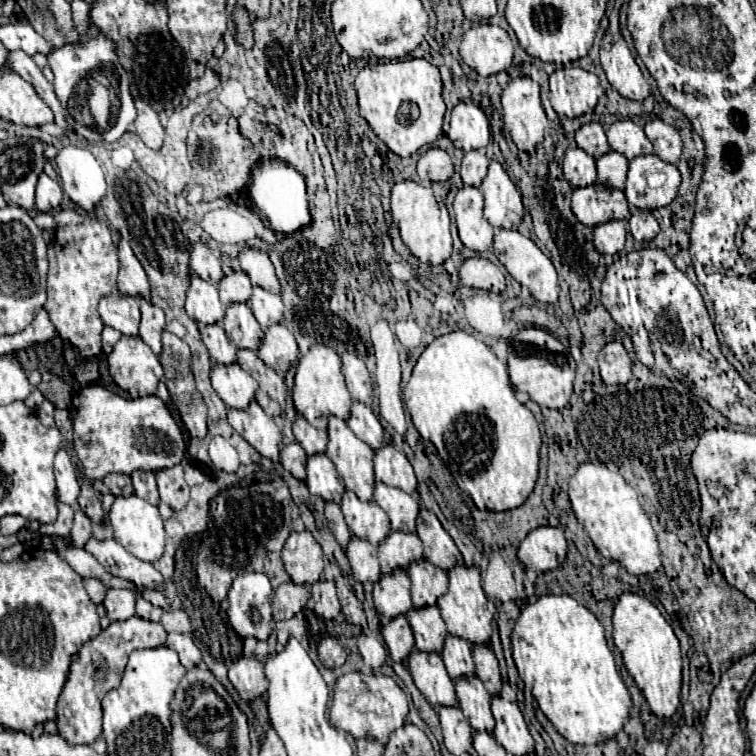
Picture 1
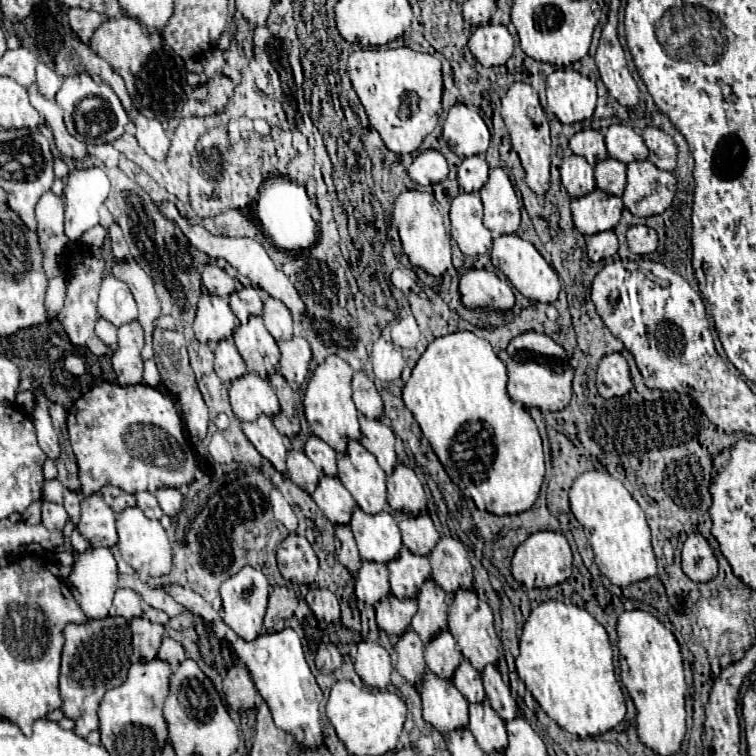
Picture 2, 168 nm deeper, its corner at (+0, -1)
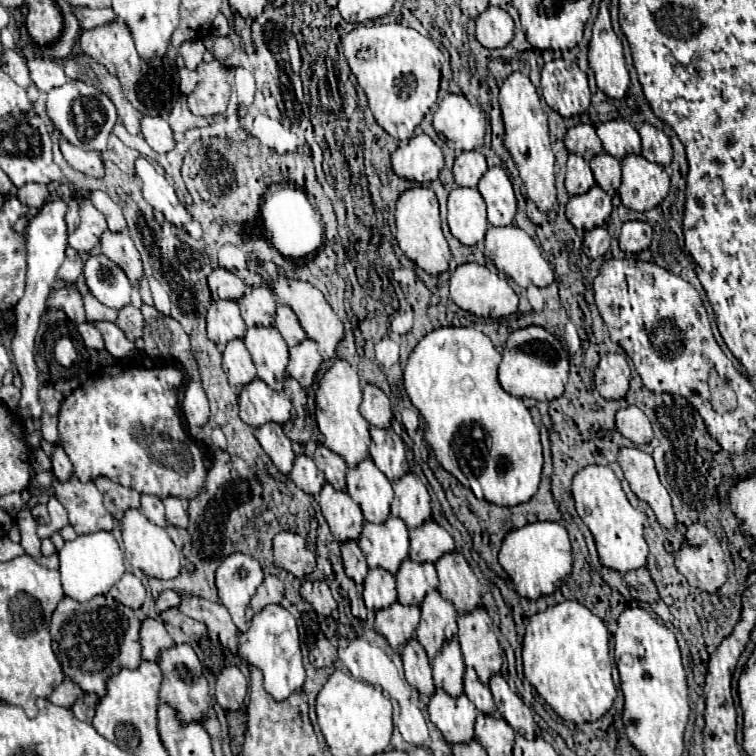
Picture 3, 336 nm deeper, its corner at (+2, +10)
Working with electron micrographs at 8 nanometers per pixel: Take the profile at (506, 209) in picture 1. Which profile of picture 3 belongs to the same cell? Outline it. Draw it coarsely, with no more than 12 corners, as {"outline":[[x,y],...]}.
{"outline":[[503,167],[479,181],[491,225],[511,225],[515,193]]}

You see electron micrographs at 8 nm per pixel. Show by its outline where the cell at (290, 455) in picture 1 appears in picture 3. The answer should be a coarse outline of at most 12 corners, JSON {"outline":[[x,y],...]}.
{"outline":[[295,457],[289,477],[305,493],[317,495],[325,477],[313,459]]}

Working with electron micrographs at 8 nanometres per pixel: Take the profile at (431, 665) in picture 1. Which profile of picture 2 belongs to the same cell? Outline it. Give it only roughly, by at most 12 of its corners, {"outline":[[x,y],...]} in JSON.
{"outline":[[427,672],[423,720],[447,736],[467,728],[469,702],[451,680]]}

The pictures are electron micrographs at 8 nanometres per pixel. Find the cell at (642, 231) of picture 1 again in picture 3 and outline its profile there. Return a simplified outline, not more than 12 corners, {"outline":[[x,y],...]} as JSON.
{"outline":[[645,221],[623,223],[619,245],[641,251],[651,245],[653,229]]}

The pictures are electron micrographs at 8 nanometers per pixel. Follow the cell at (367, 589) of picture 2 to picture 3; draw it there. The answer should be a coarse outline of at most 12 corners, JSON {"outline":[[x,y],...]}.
{"outline":[[369,569],[363,599],[373,611],[397,601],[395,577]]}

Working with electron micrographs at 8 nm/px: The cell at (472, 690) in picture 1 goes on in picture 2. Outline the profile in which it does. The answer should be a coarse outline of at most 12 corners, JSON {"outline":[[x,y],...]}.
{"outline":[[469,704],[469,730],[485,754],[507,748],[491,704]]}

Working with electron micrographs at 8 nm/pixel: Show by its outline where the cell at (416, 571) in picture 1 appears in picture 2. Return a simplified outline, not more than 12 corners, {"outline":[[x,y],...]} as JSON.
{"outline":[[423,584],[411,628],[425,644],[447,630],[451,594]]}

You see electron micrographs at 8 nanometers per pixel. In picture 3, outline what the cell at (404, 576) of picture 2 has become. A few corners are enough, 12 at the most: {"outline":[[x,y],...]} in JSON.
{"outline":[[403,559],[395,573],[397,599],[419,605],[437,589],[433,563]]}

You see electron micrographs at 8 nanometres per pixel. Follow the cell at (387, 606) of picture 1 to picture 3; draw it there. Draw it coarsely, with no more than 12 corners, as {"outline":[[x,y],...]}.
{"outline":[[393,603],[375,613],[375,631],[393,649],[413,637],[417,605]]}

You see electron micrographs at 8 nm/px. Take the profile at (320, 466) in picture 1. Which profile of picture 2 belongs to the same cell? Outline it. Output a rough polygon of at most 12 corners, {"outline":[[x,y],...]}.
{"outline":[[321,476],[311,494],[331,524],[349,524],[355,500],[339,478]]}

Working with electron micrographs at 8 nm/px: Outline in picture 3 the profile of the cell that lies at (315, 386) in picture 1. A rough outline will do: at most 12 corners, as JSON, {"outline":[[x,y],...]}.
{"outline":[[333,359],[315,395],[325,445],[357,465],[369,457],[361,383]]}

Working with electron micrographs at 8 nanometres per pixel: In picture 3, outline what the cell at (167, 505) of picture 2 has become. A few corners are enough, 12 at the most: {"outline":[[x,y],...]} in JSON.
{"outline":[[163,497],[167,521],[187,527],[187,511],[179,497]]}

